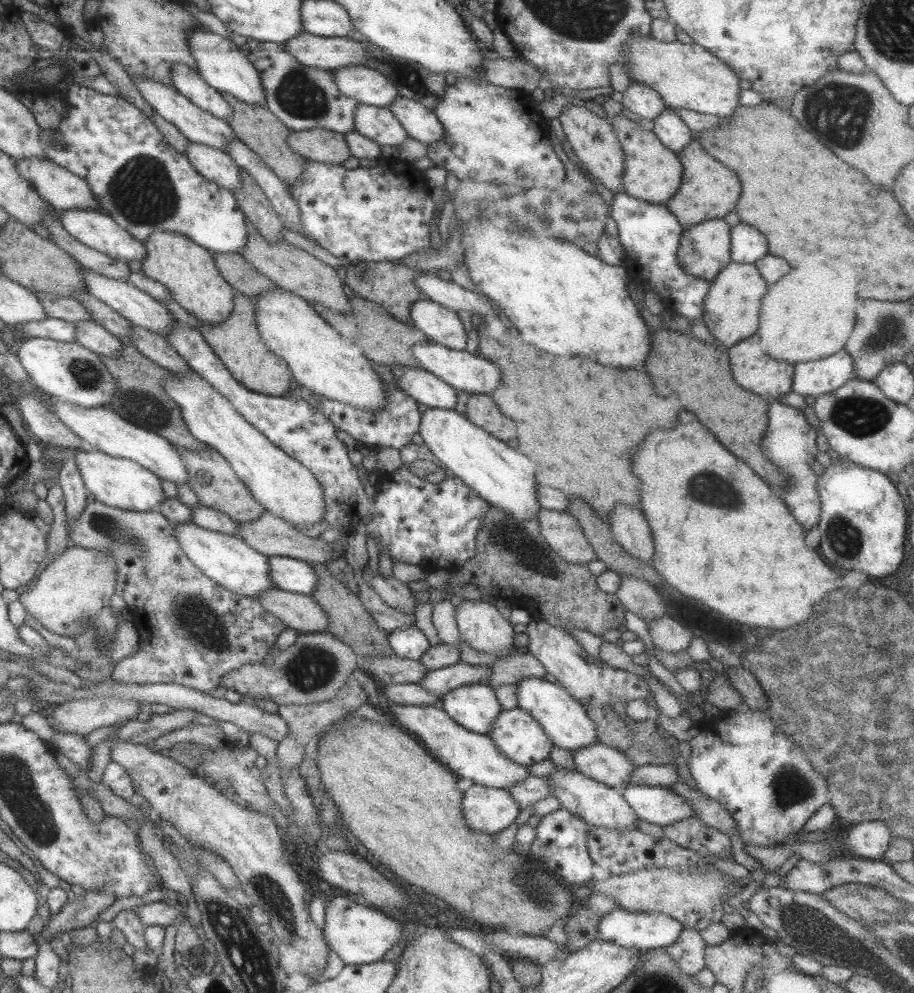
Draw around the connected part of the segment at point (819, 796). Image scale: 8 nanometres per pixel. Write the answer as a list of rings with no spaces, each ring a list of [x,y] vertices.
[[[746,708],[729,711],[729,715],[713,720],[707,727],[711,732],[697,733],[691,740],[688,770],[698,790],[731,814],[745,845],[770,847],[786,842],[815,810],[829,804],[826,780],[811,768],[801,749],[793,746],[792,740],[774,725],[767,711]]]

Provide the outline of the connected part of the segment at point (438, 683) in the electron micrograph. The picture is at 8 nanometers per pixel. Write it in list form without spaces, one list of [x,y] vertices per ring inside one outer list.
[[[459,661],[451,666],[427,671],[426,675],[418,680],[418,683],[427,692],[435,696],[442,696],[448,690],[453,690],[453,688],[467,683],[486,684],[484,680],[489,673],[491,673],[489,665],[473,665]]]

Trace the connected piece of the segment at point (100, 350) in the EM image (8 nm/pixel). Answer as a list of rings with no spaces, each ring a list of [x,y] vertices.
[[[81,320],[81,322],[75,322],[74,324],[73,342],[75,344],[83,346],[83,348],[87,348],[87,350],[98,355],[114,357],[120,353],[124,340],[113,336],[103,326],[92,320]]]

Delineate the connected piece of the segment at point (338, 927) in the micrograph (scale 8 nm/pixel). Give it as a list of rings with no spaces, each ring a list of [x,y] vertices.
[[[335,896],[325,904],[322,935],[330,950],[344,964],[367,964],[381,960],[381,956],[390,946],[397,943],[403,931],[401,921],[387,916],[383,911],[363,904],[356,898]]]

